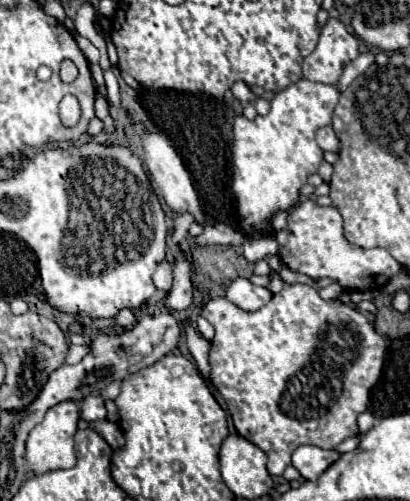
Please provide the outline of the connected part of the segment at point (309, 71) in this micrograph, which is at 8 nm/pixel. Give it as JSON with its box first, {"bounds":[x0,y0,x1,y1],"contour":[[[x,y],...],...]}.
{"bounds":[303,17,357,85],"contour":[[[329,17],[319,33],[319,43],[315,51],[303,61],[303,77],[309,81],[335,85],[341,77],[343,67],[357,55],[357,39],[339,19]]]}

